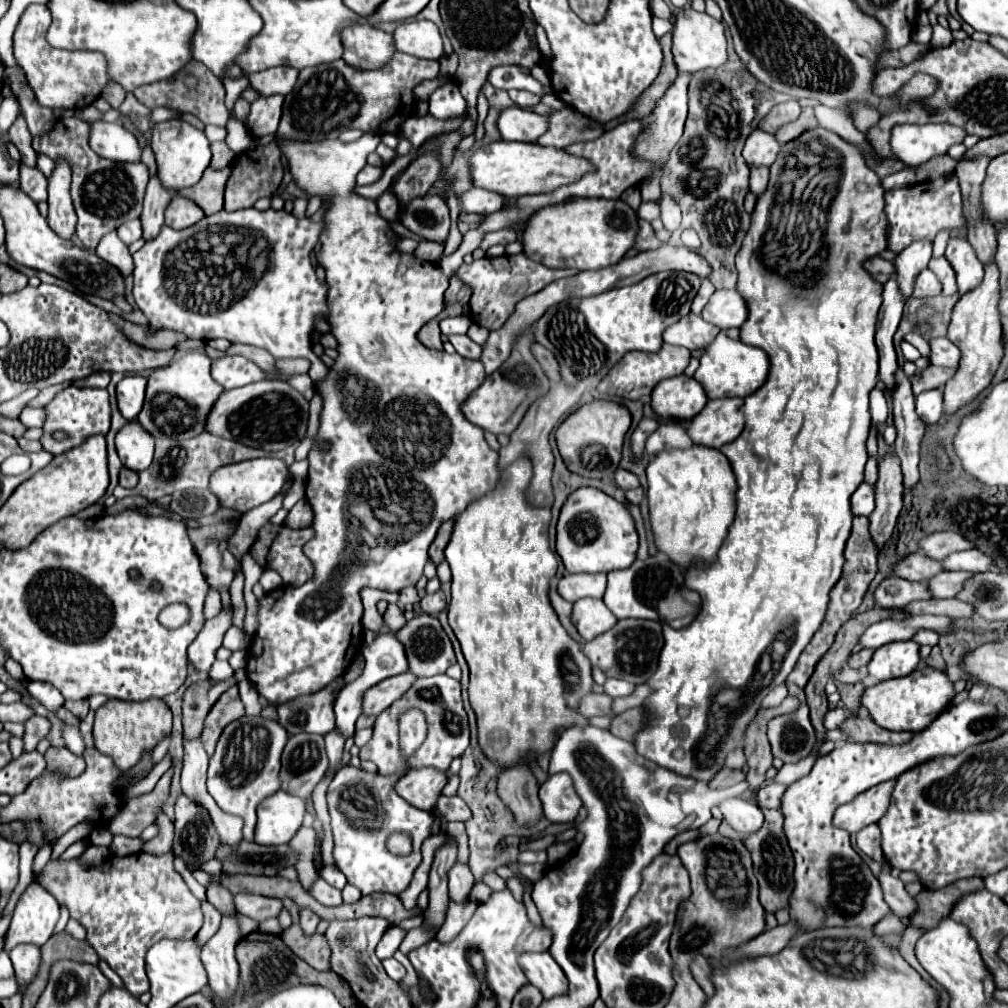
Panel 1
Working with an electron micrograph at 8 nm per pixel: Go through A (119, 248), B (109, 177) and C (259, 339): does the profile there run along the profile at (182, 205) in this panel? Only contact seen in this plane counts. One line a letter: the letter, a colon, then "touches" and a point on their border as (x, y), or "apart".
A: apart
B: apart
C: touches (184, 228)

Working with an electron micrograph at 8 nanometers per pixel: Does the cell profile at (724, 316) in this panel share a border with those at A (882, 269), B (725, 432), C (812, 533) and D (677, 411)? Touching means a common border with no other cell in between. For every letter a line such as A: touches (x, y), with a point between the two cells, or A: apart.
A: apart
B: apart
C: touches (746, 305)
D: apart

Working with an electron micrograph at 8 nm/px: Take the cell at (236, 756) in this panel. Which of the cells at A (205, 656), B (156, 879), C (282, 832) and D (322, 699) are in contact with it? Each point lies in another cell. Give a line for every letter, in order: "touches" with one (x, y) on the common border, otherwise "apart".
A: apart
B: apart
C: touches (256, 815)
D: touches (283, 727)

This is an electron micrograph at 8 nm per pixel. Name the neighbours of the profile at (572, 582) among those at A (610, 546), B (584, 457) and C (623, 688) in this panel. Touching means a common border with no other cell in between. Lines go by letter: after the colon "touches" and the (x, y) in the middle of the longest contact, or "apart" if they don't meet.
A: touches (586, 572)
B: apart
C: apart

